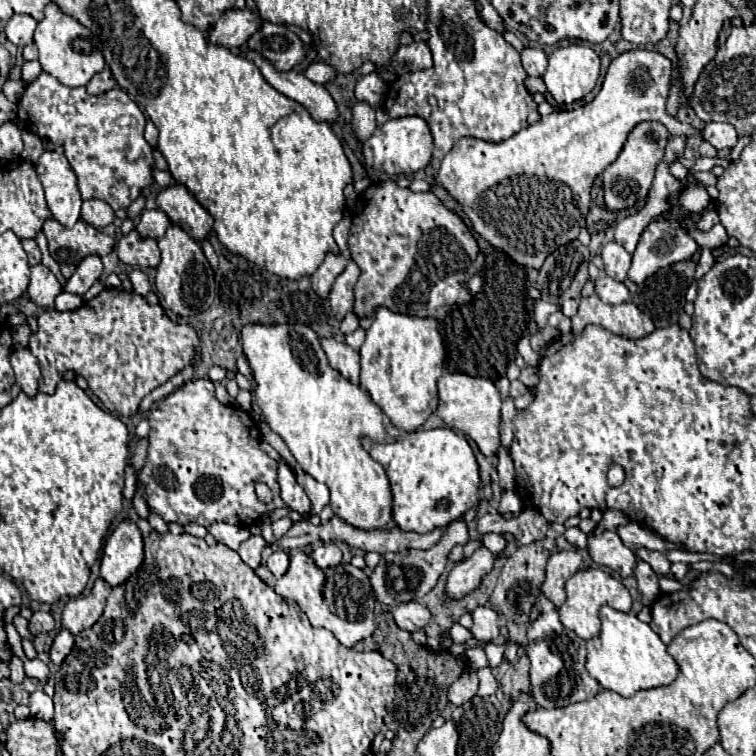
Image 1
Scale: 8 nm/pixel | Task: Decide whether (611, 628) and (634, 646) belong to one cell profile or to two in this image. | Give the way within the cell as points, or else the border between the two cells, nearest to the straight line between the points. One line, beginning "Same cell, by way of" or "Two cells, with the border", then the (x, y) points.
Same cell, by way of (620, 641)

